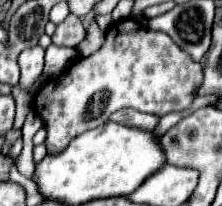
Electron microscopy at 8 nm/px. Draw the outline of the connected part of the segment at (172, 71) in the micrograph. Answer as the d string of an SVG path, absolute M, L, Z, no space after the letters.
M123 19L113 23L105 37L99 51L89 57L79 57L61 73L61 77L49 79L35 93L33 107L43 119L49 155L61 153L73 137L99 127L123 107L155 115L181 111L191 105L195 91L201 85L201 65L191 61L167 33L147 29L133 19Z

